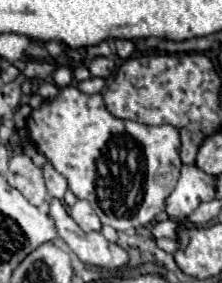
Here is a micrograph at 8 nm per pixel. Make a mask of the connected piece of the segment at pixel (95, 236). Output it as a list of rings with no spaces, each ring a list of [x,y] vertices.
[[[58,199],[50,201],[50,217],[56,223],[58,235],[62,241],[88,265],[98,265],[98,267],[124,267],[130,263],[130,255],[116,243],[108,243],[102,233],[84,233],[74,219],[68,215],[66,205]]]

